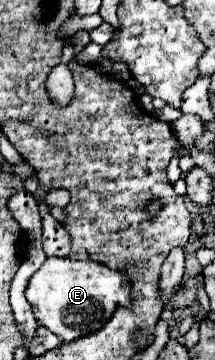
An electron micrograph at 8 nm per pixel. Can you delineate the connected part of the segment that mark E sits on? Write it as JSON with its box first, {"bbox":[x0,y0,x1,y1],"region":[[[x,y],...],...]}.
{"bbox":[25,257,131,341],"region":[[[47,257],[25,289],[25,297],[39,325],[47,327],[63,341],[73,341],[103,327],[115,307],[131,305],[129,293],[131,283],[121,271],[113,271],[97,261],[75,261],[69,257]]]}

